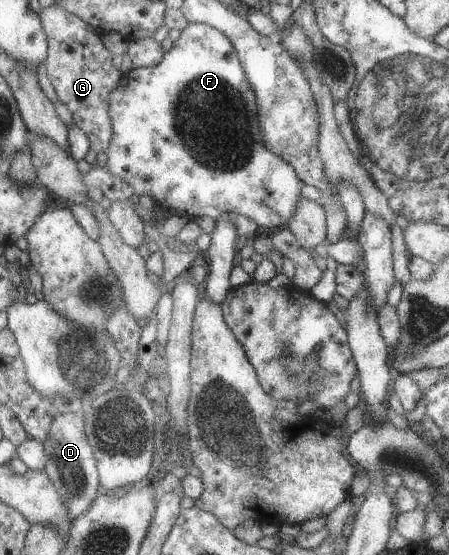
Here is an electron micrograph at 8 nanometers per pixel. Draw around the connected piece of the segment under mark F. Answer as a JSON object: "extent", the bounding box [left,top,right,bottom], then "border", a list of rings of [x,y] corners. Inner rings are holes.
{"extent":[105,22,306,230],"border":[[[190,22],[189,27],[182,30],[180,38],[173,43],[173,47],[167,51],[165,59],[159,65],[135,68],[131,73],[124,74],[119,87],[111,93],[109,115],[111,115],[115,135],[111,140],[109,151],[106,151],[108,159],[105,166],[109,167],[111,173],[115,173],[115,177],[121,177],[127,183],[131,183],[137,195],[150,195],[156,204],[177,211],[180,215],[186,215],[190,220],[209,216],[216,221],[223,213],[240,214],[252,219],[257,224],[258,230],[281,227],[295,215],[299,207],[299,199],[302,197],[301,191],[306,183],[299,179],[293,165],[266,146],[258,111],[258,95],[247,77],[246,68],[243,67],[234,43],[216,27],[202,22]]]}

